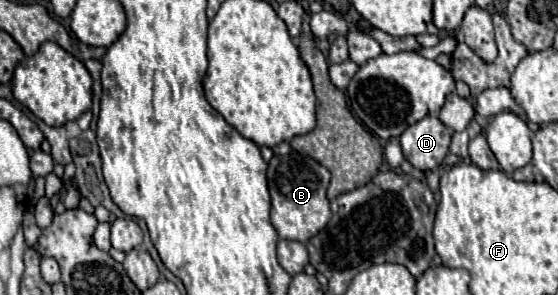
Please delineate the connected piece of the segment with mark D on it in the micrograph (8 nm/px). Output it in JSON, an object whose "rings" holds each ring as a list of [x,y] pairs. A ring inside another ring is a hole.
{"rings":[[[424,117],[400,135],[404,157],[420,171],[436,169],[448,155],[452,131],[438,117]]]}

